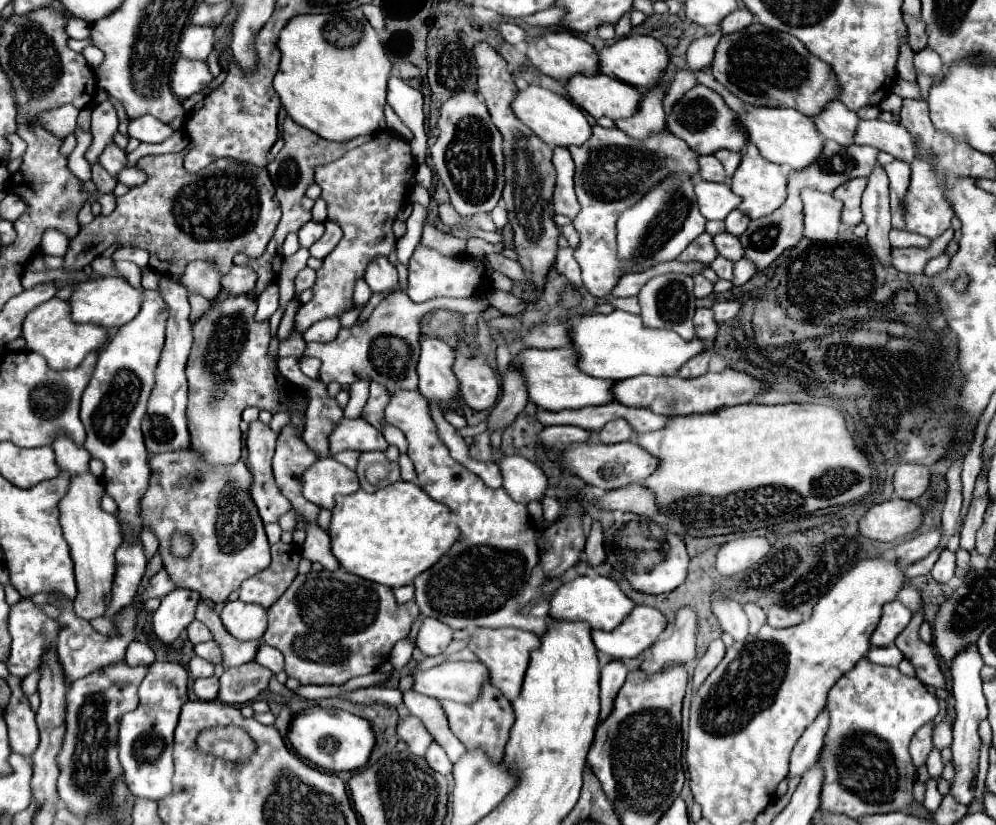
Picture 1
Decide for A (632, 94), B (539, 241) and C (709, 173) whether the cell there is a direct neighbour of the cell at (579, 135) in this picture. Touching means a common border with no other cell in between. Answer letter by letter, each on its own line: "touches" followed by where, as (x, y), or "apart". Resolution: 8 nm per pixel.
A: touches (576, 104)
B: touches (524, 122)
C: apart

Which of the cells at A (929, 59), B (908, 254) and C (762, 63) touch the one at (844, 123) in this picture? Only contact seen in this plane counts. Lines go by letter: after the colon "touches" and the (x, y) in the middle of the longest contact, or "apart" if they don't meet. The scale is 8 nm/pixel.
A: apart
B: apart
C: touches (823, 106)

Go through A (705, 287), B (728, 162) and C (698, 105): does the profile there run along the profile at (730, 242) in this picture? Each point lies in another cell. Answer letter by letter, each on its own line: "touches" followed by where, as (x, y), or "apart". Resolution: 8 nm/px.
A: apart
B: apart
C: apart

